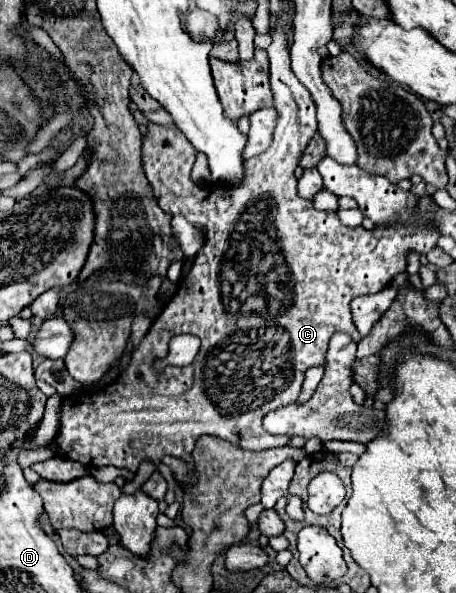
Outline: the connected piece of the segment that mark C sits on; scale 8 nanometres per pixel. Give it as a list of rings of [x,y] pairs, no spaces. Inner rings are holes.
[[[280,26],[276,32],[270,32],[272,34],[272,44],[268,48],[268,56],[270,56],[270,86],[272,86],[272,96],[274,96],[274,110],[278,112],[278,120],[276,120],[276,128],[274,128],[274,140],[270,144],[270,148],[266,152],[262,152],[260,156],[254,156],[254,158],[248,158],[246,160],[246,178],[242,180],[240,186],[236,188],[222,188],[222,186],[208,186],[208,188],[198,188],[192,180],[190,180],[190,170],[194,166],[194,160],[196,160],[197,151],[192,148],[192,144],[182,136],[182,132],[178,128],[174,128],[174,124],[152,124],[148,122],[146,128],[148,128],[148,134],[142,138],[142,168],[144,168],[144,174],[150,182],[150,186],[154,188],[154,194],[156,194],[156,200],[158,200],[158,206],[176,216],[176,214],[182,214],[188,222],[194,222],[198,226],[202,226],[206,230],[206,246],[202,246],[202,250],[198,252],[198,258],[194,260],[194,266],[192,270],[188,272],[188,276],[182,280],[182,286],[178,286],[178,292],[174,294],[174,298],[170,300],[170,304],[166,304],[166,308],[162,310],[162,314],[154,320],[154,324],[150,326],[150,330],[146,332],[146,336],[140,340],[140,344],[136,346],[136,350],[132,352],[132,358],[128,362],[128,366],[124,368],[124,372],[110,384],[106,386],[104,390],[98,390],[98,392],[78,392],[74,396],[66,396],[66,400],[62,400],[60,404],[60,410],[62,410],[62,416],[60,416],[60,430],[58,430],[58,436],[46,444],[46,446],[40,446],[40,448],[28,448],[24,452],[20,452],[18,456],[18,464],[20,468],[28,468],[32,466],[34,462],[44,462],[44,460],[50,460],[56,456],[62,456],[62,458],[70,458],[70,460],[78,460],[82,464],[92,464],[92,466],[114,466],[114,468],[126,468],[130,472],[138,472],[142,460],[160,460],[164,456],[176,456],[180,458],[182,462],[186,462],[188,466],[188,474],[192,476],[190,478],[190,486],[196,484],[196,476],[194,476],[194,466],[192,466],[192,450],[194,450],[194,444],[200,436],[204,434],[212,434],[212,436],[218,436],[222,440],[230,440],[232,444],[240,444],[240,448],[244,450],[268,450],[268,448],[280,448],[280,446],[286,446],[292,438],[290,436],[274,436],[274,434],[268,434],[266,430],[262,430],[262,418],[272,412],[272,410],[278,410],[278,408],[284,408],[286,404],[292,404],[296,402],[298,394],[300,394],[300,388],[302,388],[302,382],[304,382],[304,374],[308,368],[316,366],[316,364],[324,364],[326,360],[326,350],[328,350],[328,342],[330,342],[330,336],[334,332],[346,332],[356,344],[362,340],[362,336],[358,334],[358,330],[354,328],[354,322],[352,322],[352,316],[350,316],[350,302],[354,296],[364,296],[364,294],[376,294],[380,290],[384,290],[392,278],[406,270],[406,258],[410,252],[420,252],[420,254],[426,254],[430,248],[436,246],[440,234],[434,230],[434,228],[416,228],[414,224],[394,224],[394,226],[376,226],[374,230],[364,230],[362,226],[358,228],[348,228],[344,226],[340,220],[338,220],[338,214],[336,212],[320,212],[312,206],[312,200],[302,200],[298,194],[296,194],[296,178],[294,178],[294,168],[298,166],[298,160],[308,144],[308,140],[314,136],[316,128],[318,128],[318,122],[316,122],[316,108],[314,108],[314,100],[310,100],[310,92],[306,92],[306,88],[298,82],[298,78],[294,76],[292,68],[290,68],[290,54],[286,50],[286,44],[288,44],[288,32],[290,28],[288,26]],[[176,334],[194,334],[202,340],[202,346],[200,346],[200,352],[196,354],[194,362],[200,362],[200,378],[214,378],[214,386],[208,388],[208,394],[206,390],[194,390],[194,380],[196,380],[196,366],[194,362],[190,364],[192,368],[192,386],[190,390],[184,394],[184,368],[178,368],[178,366],[166,366],[164,370],[154,370],[154,358],[156,360],[164,360],[168,356],[168,342],[172,336]]]

